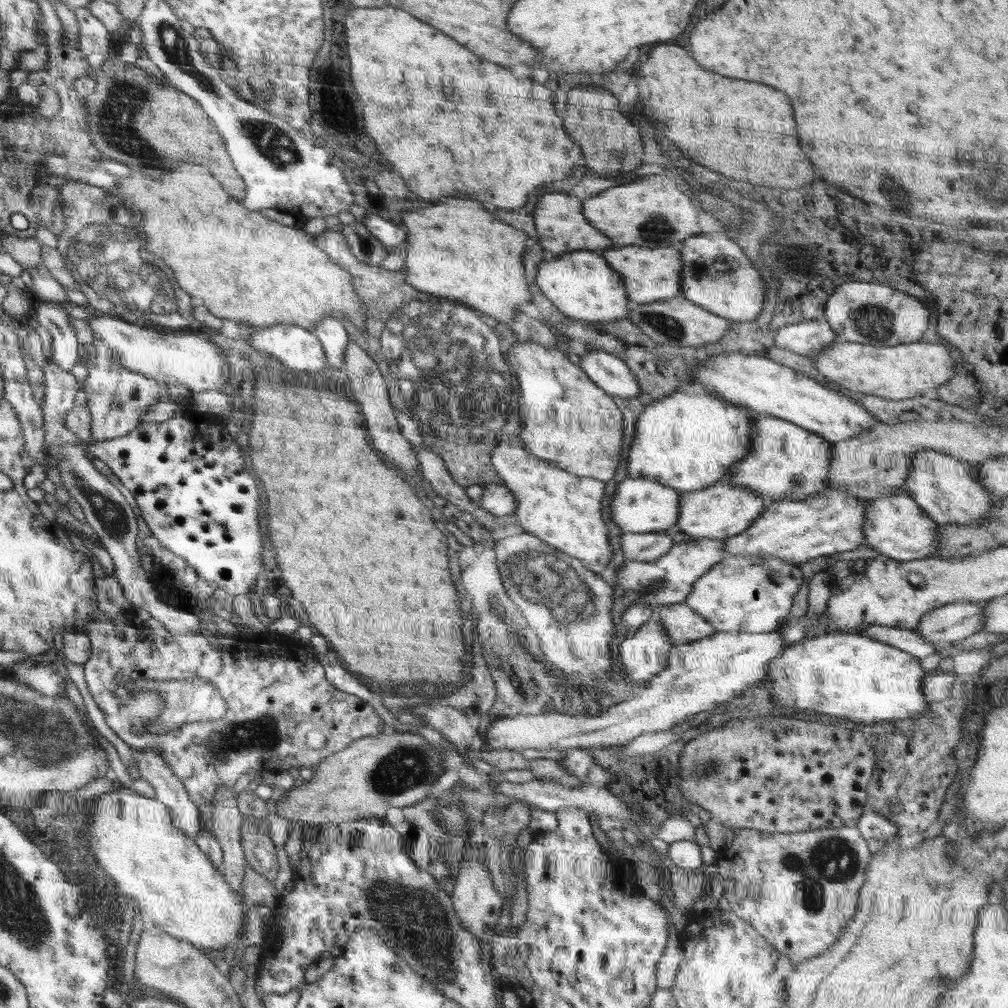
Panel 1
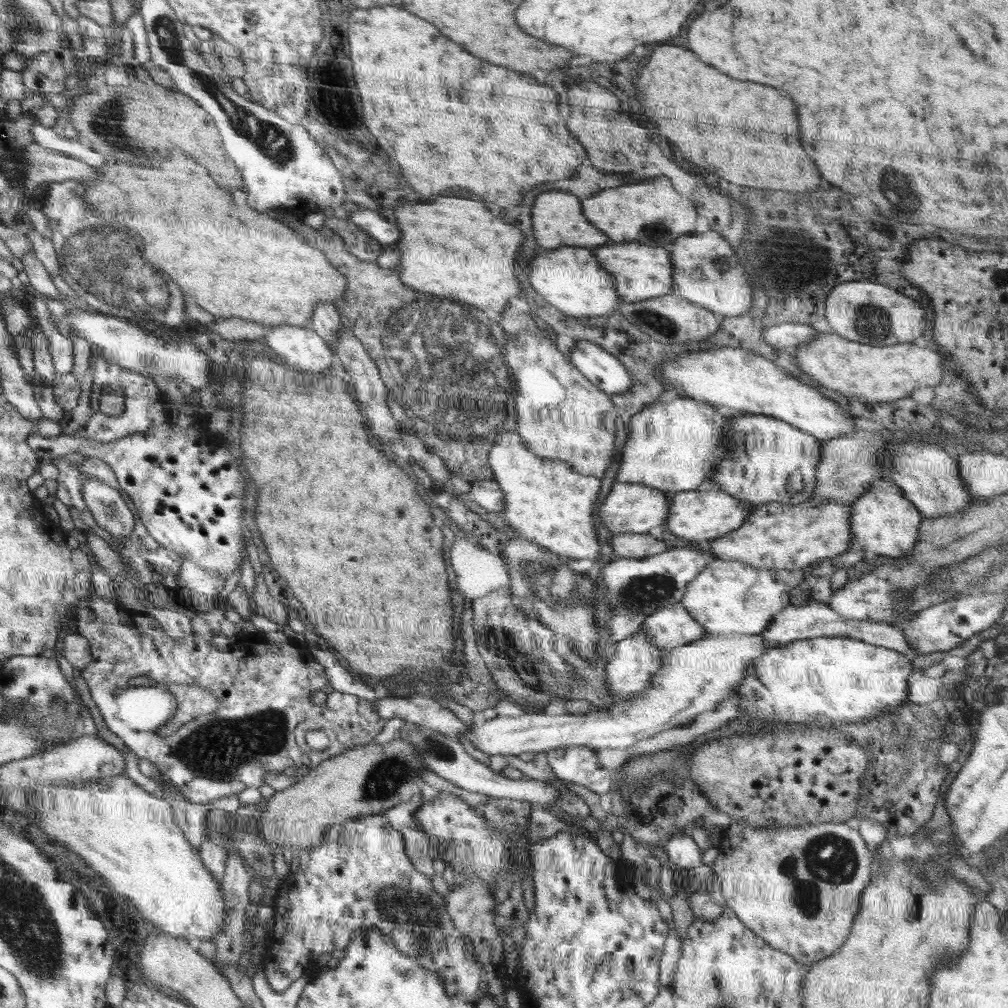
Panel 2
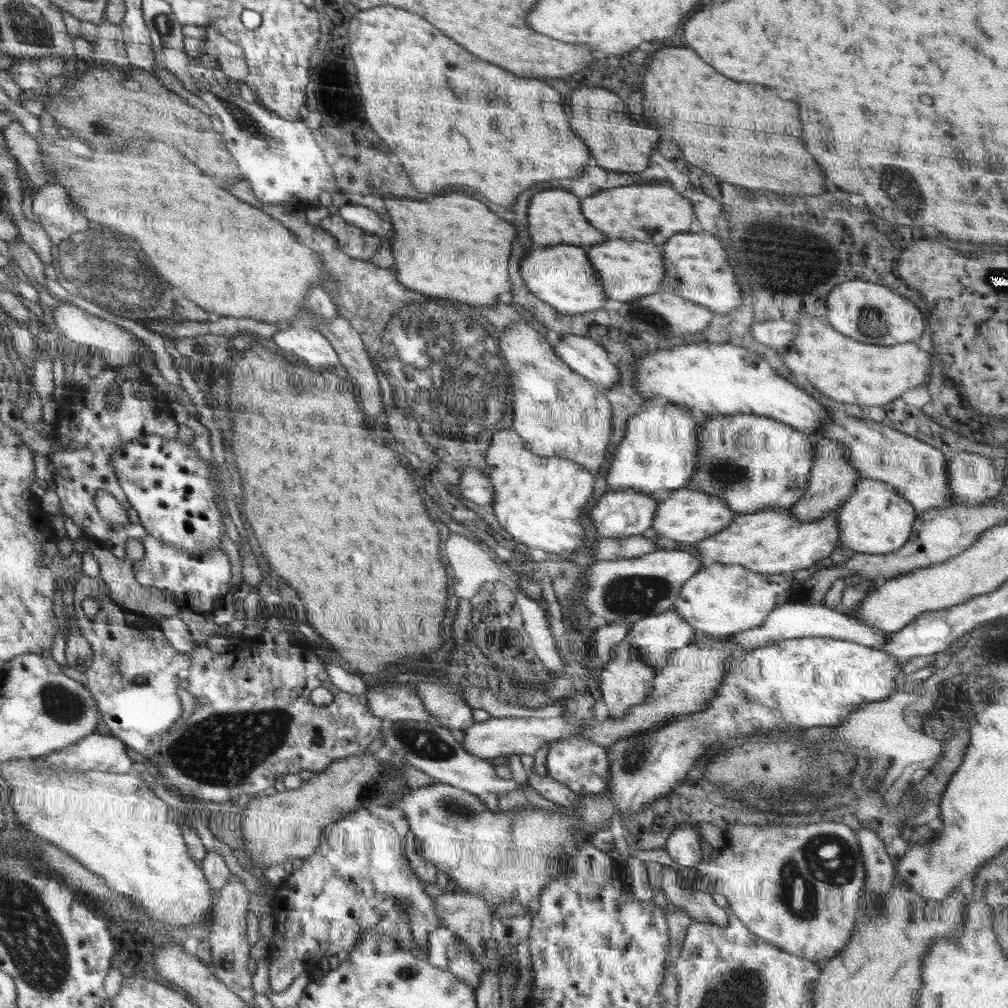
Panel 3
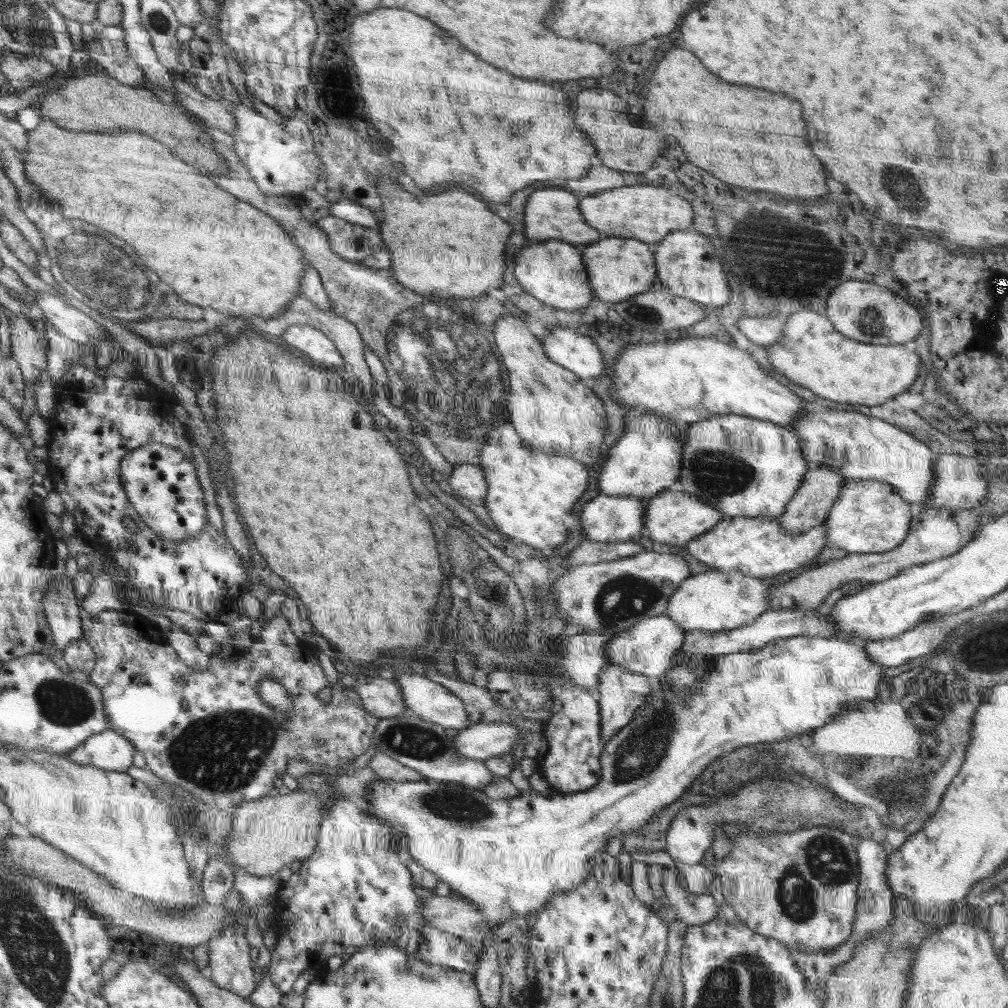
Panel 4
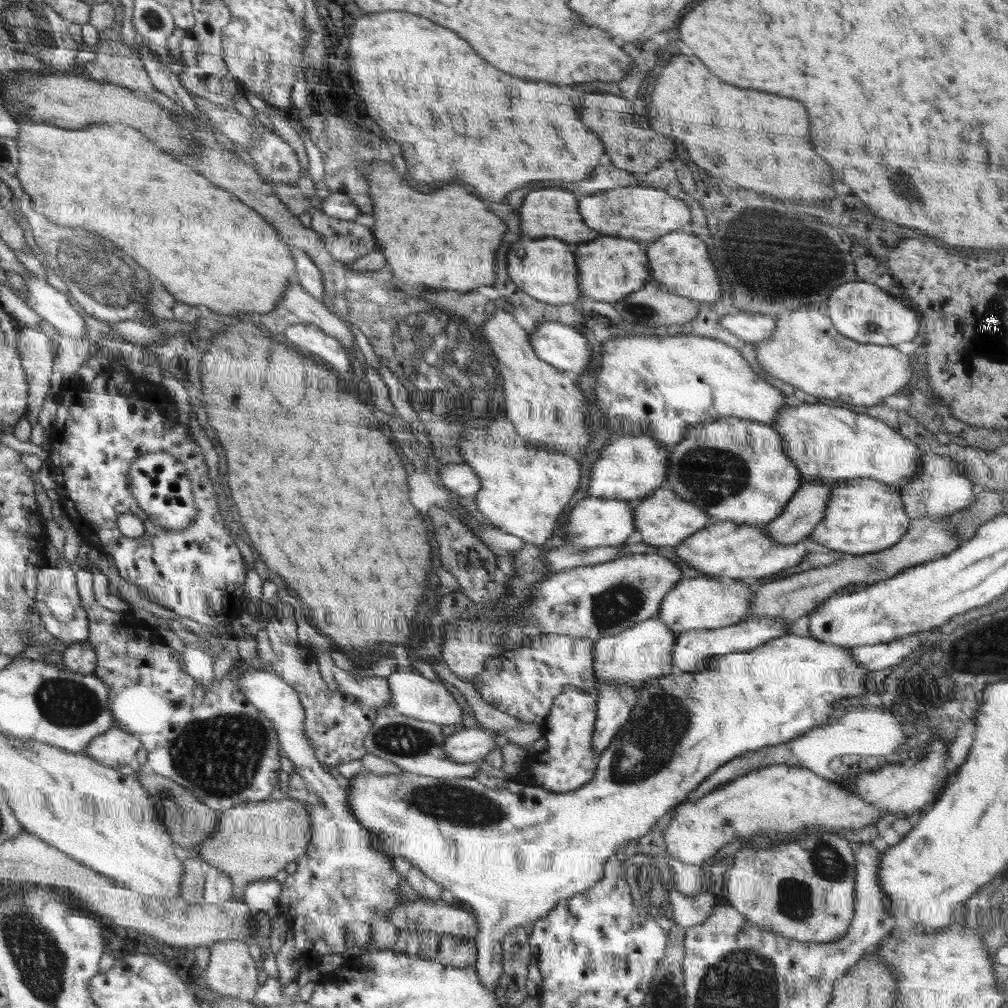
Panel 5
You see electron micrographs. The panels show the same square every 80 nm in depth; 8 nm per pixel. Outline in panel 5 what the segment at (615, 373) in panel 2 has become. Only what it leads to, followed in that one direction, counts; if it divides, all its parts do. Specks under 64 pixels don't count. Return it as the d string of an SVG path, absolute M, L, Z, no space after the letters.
M541 322L537 324L536 331L529 333L529 343L532 345L533 353L540 360L555 366L559 370L569 372L576 376L584 375L584 370L588 374L588 368L594 368L595 362L592 362L594 354L589 350L586 337L580 332L576 332L572 326L563 325L559 322Z

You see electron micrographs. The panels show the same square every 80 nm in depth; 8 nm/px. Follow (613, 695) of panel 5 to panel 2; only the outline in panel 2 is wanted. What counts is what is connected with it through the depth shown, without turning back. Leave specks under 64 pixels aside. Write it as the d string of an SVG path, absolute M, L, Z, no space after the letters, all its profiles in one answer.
M638 632L616 644L614 659L605 666L608 684L617 702L634 698L639 692L651 686L653 676L663 665L664 651L654 647L644 632Z

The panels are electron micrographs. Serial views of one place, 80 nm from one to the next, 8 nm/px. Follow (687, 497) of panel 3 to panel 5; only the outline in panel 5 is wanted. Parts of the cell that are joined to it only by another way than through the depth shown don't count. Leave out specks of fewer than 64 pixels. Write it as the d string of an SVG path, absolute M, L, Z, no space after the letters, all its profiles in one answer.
M658 487L647 497L635 501L633 508L635 530L642 535L642 542L654 547L680 544L687 536L712 523L712 518L691 502L682 500L675 492Z

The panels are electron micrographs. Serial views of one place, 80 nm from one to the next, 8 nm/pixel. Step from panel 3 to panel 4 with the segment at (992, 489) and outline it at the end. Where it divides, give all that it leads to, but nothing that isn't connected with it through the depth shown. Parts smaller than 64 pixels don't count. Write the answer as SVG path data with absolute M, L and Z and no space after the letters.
M951 452L936 453L935 481L931 493L920 509L948 508L953 510L977 507L989 489L989 481L975 457L956 455Z

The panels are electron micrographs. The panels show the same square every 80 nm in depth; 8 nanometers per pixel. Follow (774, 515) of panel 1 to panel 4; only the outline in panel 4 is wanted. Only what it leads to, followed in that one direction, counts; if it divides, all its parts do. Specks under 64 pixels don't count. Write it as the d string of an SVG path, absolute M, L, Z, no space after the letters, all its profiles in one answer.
M767 516L724 518L706 533L688 541L683 547L690 556L712 569L730 573L740 571L753 578L774 577L807 565L824 548L825 523L802 534L787 534L778 518Z

